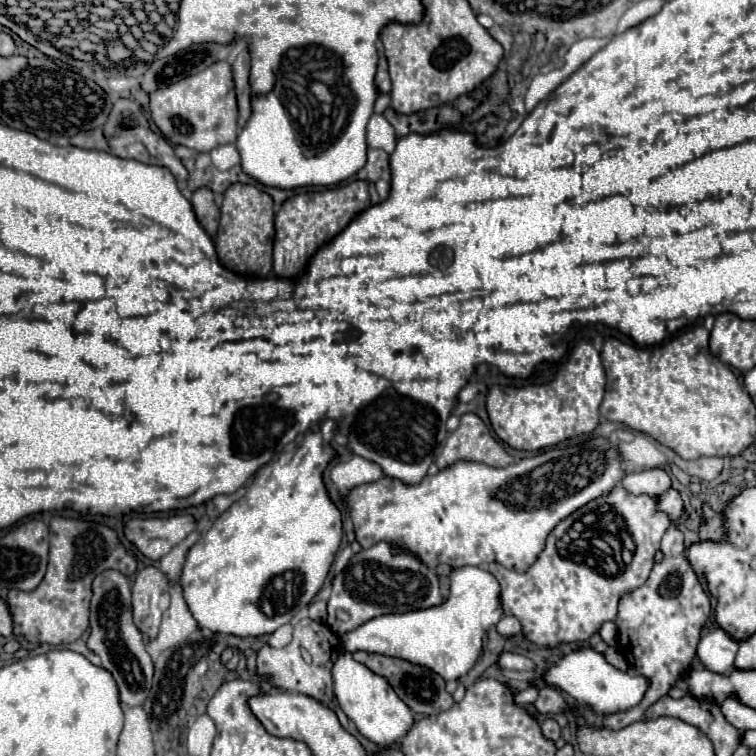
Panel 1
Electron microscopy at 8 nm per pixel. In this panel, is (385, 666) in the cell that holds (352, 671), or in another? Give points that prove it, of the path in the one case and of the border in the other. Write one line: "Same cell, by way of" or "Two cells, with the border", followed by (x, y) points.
Two cells, with the border (352, 654), (355, 661), (362, 663), (367, 669), (373, 671), (375, 675), (380, 675), (383, 679), (386, 679), (395, 692)

